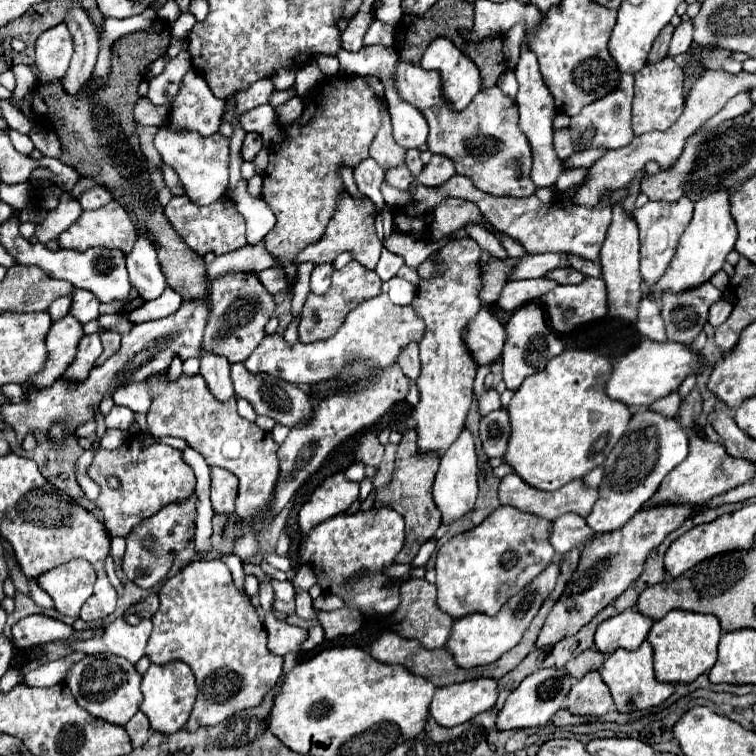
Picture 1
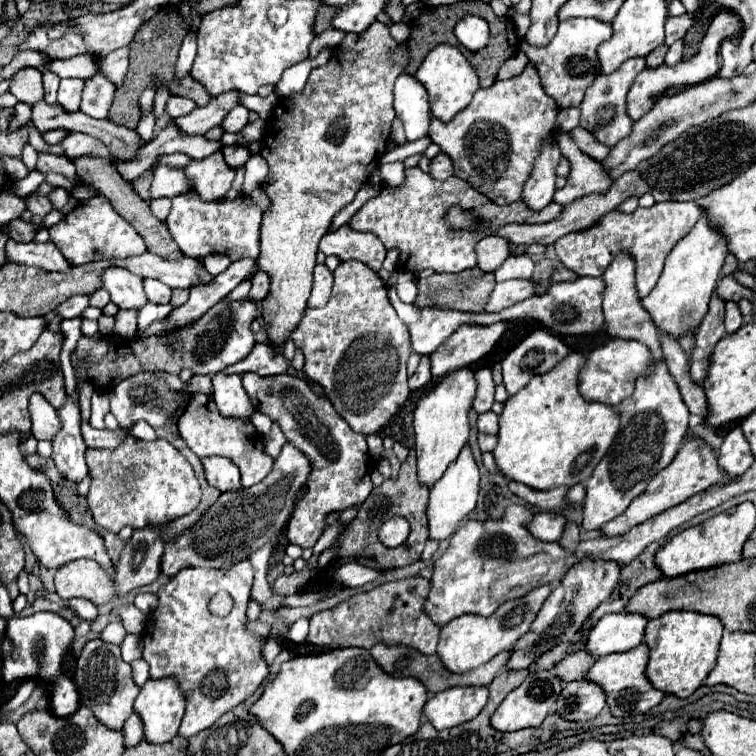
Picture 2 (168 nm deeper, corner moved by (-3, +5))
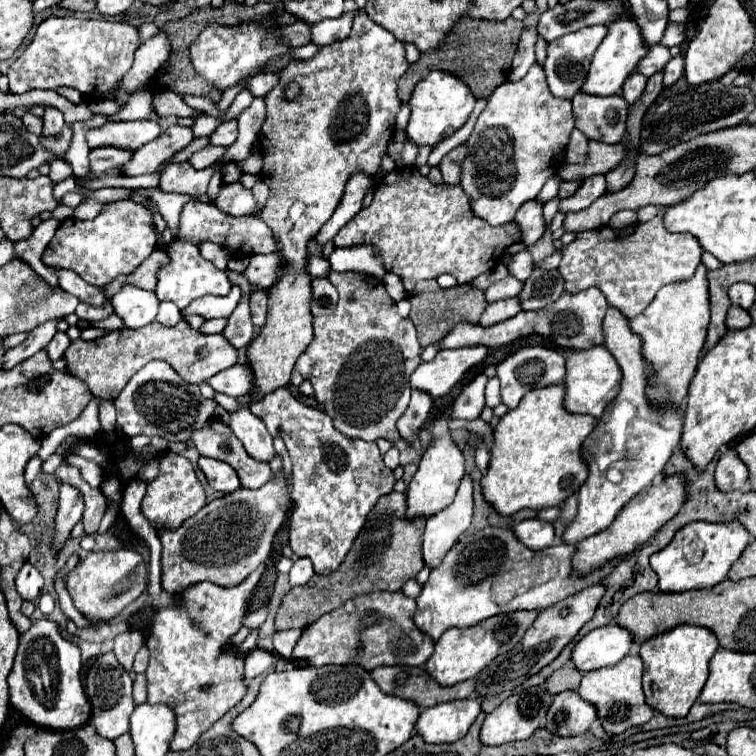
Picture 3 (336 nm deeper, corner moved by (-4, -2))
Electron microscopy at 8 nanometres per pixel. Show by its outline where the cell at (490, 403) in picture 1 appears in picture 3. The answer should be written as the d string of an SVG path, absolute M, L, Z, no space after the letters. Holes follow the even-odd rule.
M485 373L477 375L469 385L465 385L451 405L451 417L477 419L481 415L481 409L485 407L485 385L487 385Z

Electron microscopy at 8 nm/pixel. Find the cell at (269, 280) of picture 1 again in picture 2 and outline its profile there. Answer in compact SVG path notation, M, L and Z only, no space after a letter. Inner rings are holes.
M258 270L256 272L256 276L252 278L252 290L250 290L250 300L264 300L266 298L266 294L270 292L270 278L266 276L266 272L262 272L262 270Z

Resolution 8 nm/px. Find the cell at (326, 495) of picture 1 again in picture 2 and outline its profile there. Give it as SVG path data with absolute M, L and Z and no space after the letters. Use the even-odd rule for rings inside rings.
M246 372L242 374L242 382L252 406L258 412L266 414L270 420L278 422L286 440L300 448L312 462L312 472L306 484L308 490L304 498L296 504L286 528L288 540L292 544L312 548L324 532L324 516L328 512L360 506L372 490L366 436L354 432L346 424L346 420L334 410L330 400L316 396L310 390L308 382L300 376L278 374L262 378Z

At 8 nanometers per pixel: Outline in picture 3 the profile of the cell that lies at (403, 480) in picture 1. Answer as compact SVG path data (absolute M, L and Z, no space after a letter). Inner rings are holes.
M389 493L375 509L369 513L367 523L359 537L355 539L345 561L339 565L333 575L315 575L307 585L293 587L281 601L281 607L275 617L275 629L305 629L321 615L333 611L347 599L365 595L371 591L401 591L403 583L413 579L423 567L421 553L421 531L425 519L407 521L405 519L405 493Z

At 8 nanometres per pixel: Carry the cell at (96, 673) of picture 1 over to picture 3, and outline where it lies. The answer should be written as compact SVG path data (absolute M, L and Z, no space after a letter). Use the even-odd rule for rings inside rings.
M105 653L99 655L93 665L87 671L87 679L85 679L85 691L91 703L91 723L95 725L95 729L99 731L99 735L103 735L105 739L115 739L123 733L129 731L129 717L135 709L133 697L131 697L131 687L133 681L129 677L129 673L121 667L121 663L115 659L113 653Z

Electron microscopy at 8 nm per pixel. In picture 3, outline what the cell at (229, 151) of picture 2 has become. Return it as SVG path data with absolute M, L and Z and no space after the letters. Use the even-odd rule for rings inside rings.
M227 163L227 165L223 165L221 175L223 175L223 183L233 183L233 181L239 181L241 171L235 163Z

